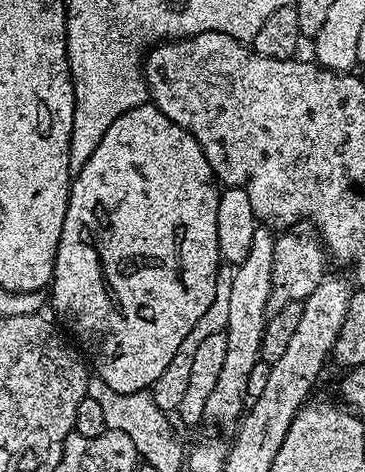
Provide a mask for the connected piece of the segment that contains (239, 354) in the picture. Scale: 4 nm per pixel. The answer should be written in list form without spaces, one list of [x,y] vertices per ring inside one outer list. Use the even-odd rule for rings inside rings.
[[[257,225],[254,232],[254,240],[250,240],[250,252],[246,252],[246,260],[242,260],[232,270],[232,283],[230,284],[230,316],[228,325],[224,331],[226,336],[226,357],[222,369],[218,375],[218,381],[214,383],[214,389],[210,391],[210,400],[206,400],[204,418],[212,422],[232,422],[245,413],[246,403],[249,401],[246,392],[246,384],[250,381],[250,372],[256,362],[261,361],[260,345],[262,344],[262,332],[266,315],[268,314],[268,301],[270,300],[270,272],[274,268],[274,244],[277,235],[269,227]]]

